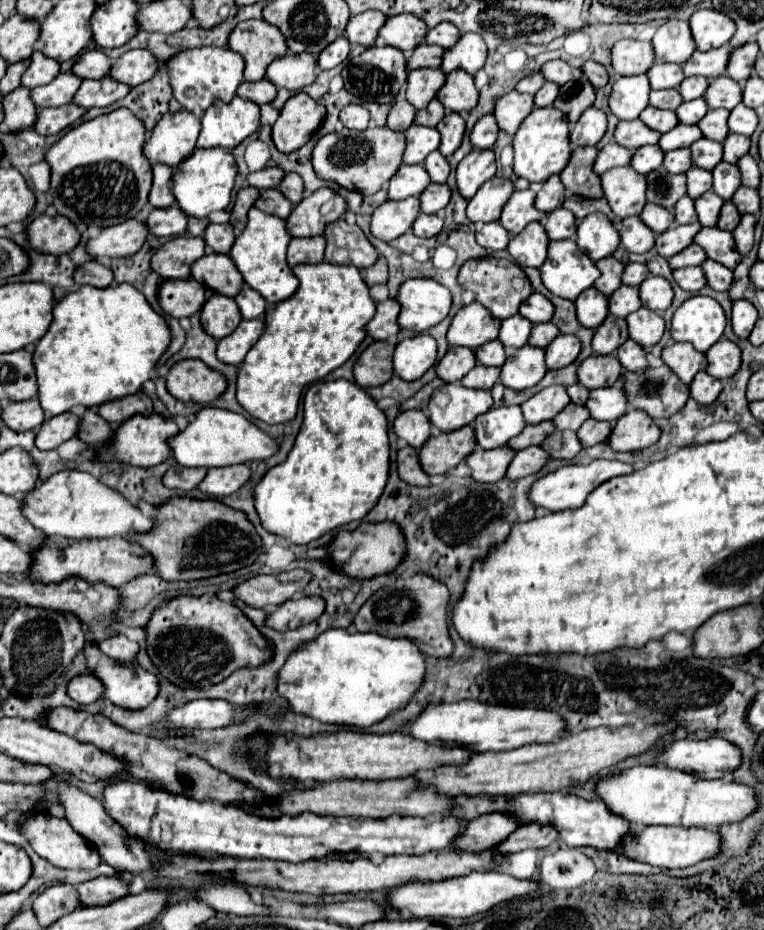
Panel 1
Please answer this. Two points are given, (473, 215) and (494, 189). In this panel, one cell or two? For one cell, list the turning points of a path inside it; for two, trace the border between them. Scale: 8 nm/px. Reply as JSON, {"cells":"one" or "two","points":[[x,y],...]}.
{"cells":"one","points":[[484,203]]}

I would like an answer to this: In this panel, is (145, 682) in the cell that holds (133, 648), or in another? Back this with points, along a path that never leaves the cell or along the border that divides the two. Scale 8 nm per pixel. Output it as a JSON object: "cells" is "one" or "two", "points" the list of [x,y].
{"cells":"two","points":[[97,644],[98,649],[100,649],[100,651],[105,656],[107,656],[109,660],[117,661],[117,664],[135,664]]}

